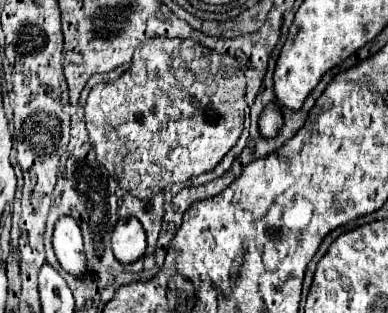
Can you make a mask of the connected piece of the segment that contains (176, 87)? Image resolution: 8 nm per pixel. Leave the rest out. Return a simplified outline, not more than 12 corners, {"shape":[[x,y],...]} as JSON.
{"shape":[[192,39],[142,41],[90,89],[96,159],[146,201],[212,171],[244,73]]}

